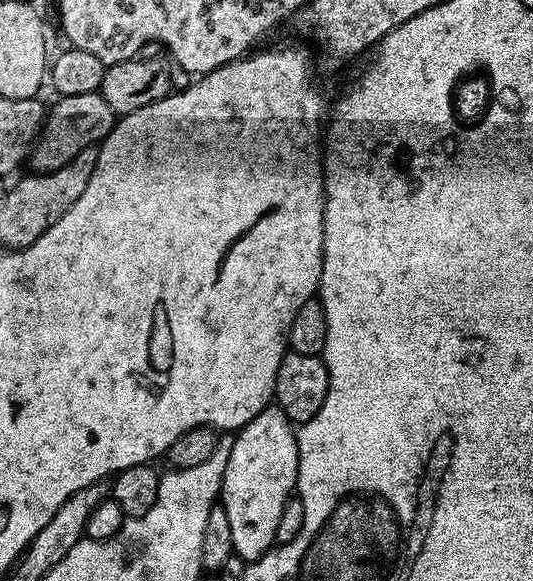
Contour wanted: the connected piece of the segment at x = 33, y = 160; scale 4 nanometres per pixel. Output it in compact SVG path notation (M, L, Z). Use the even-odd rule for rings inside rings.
M101 92L58 97L55 102L51 109L49 106L42 123L42 131L30 150L28 165L36 173L51 173L72 163L72 159L76 159L80 151L101 145L116 124L116 114L112 107L108 107Z

